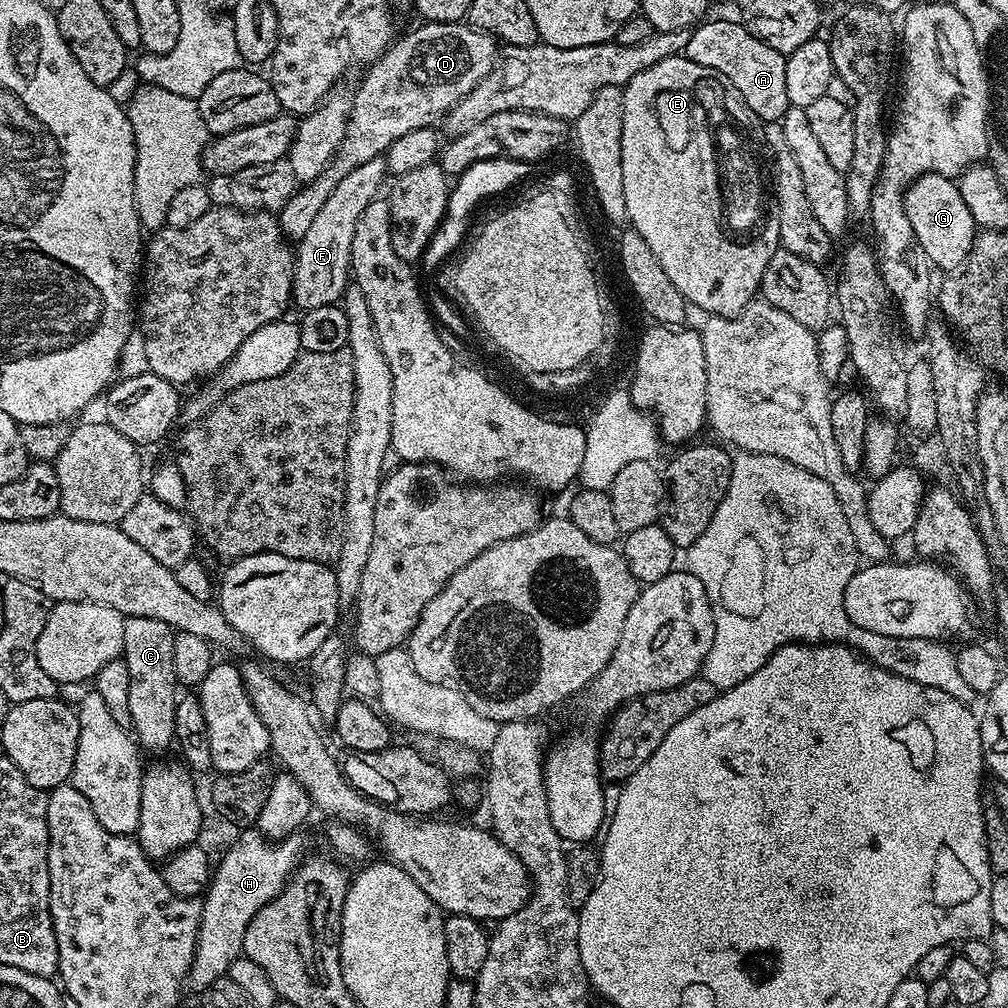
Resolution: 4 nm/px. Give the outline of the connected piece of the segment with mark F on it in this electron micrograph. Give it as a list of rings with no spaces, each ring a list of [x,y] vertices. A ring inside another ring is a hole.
[[[380,156],[355,167],[327,196],[325,205],[318,210],[306,234],[297,241],[292,300],[303,311],[336,304],[343,297],[350,282],[354,229],[362,211],[379,195],[378,190],[386,175],[385,159]]]

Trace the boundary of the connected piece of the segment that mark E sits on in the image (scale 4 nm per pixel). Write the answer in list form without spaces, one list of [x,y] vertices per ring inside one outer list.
[[[681,54],[671,56],[658,66],[650,66],[650,70],[642,70],[642,74],[634,74],[630,82],[625,84],[624,109],[622,110],[622,194],[626,194],[626,210],[628,211],[627,223],[635,232],[646,238],[646,246],[654,250],[654,258],[662,262],[662,270],[666,270],[670,282],[678,286],[685,300],[693,309],[701,308],[708,316],[737,316],[744,311],[744,307],[757,299],[760,283],[766,274],[770,258],[774,258],[780,242],[780,211],[775,195],[770,194],[770,188],[764,185],[764,176],[760,172],[723,172],[720,167],[729,164],[736,168],[739,164],[748,164],[752,155],[760,148],[760,136],[756,131],[762,128],[760,117],[750,110],[750,106],[738,94],[738,86],[713,68],[702,66],[698,62],[690,62],[688,57]]]

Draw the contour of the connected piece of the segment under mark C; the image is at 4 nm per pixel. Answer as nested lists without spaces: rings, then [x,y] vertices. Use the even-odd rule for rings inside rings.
[[[127,617],[124,621],[124,650],[122,659],[130,670],[131,731],[139,747],[148,752],[172,748],[176,731],[174,714],[178,699],[178,685],[174,674],[174,638],[176,632],[158,618]]]

